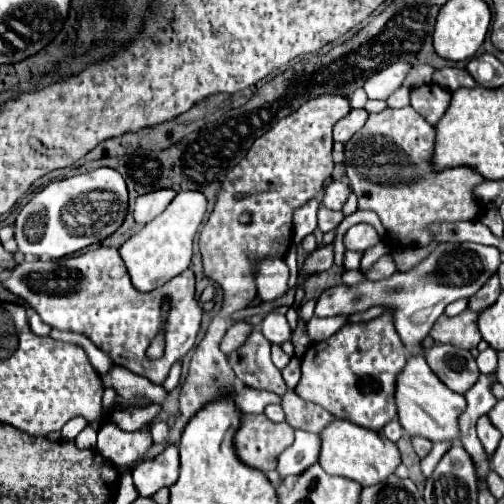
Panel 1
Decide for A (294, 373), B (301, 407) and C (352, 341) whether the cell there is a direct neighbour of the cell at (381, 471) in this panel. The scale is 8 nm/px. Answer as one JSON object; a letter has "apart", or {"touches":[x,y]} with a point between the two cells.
{"A":"apart","B":{"touches":[326,426]},"C":{"touches":[357,424]}}

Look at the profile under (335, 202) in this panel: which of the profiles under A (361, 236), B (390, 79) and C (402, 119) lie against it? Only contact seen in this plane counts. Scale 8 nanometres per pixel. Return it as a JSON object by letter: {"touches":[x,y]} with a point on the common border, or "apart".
{"A":"apart","B":"apart","C":{"touches":[349,185]}}

